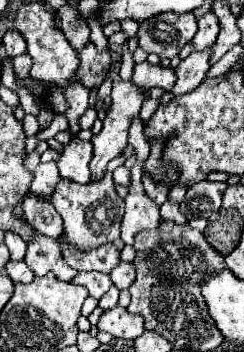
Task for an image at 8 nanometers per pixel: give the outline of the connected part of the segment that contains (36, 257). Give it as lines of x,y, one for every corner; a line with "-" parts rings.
42,234
34,236
34,242
28,244
24,262
30,266
30,270
36,276
44,276
46,272
54,272
58,280
70,282
78,274
74,268
70,268
64,262
64,256
62,256
58,240
42,236

